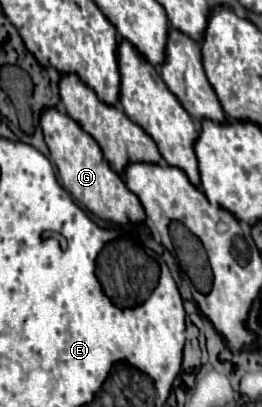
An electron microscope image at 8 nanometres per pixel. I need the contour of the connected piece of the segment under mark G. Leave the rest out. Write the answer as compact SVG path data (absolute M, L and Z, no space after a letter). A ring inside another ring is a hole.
M51 108L51 110L43 110L43 118L39 122L45 136L45 144L51 152L51 158L59 170L61 182L67 192L71 192L79 202L83 202L95 216L105 218L109 222L117 222L117 224L143 222L145 212L139 198L135 198L135 194L127 190L121 176L113 172L109 164L103 160L103 152L99 144L73 118L59 112L57 108Z

